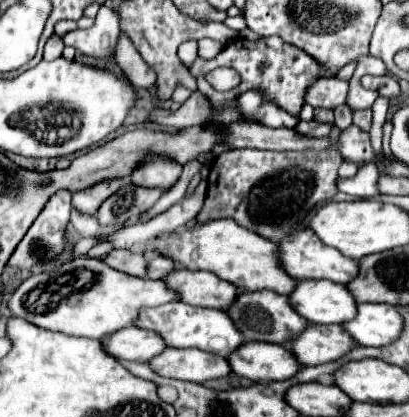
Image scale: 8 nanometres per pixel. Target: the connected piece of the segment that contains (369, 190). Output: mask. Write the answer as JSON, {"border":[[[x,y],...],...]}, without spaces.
{"border":[[[365,164],[359,168],[359,172],[353,178],[339,178],[337,188],[339,192],[357,196],[357,198],[375,198],[379,194],[379,188],[375,188],[375,180],[379,178],[379,172],[375,166]]]}

